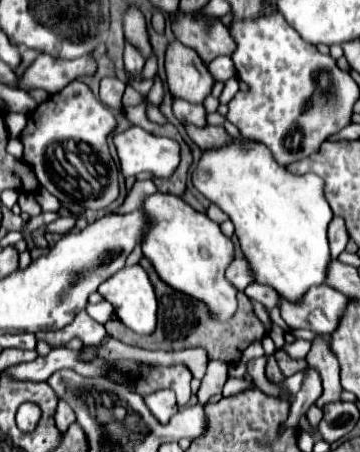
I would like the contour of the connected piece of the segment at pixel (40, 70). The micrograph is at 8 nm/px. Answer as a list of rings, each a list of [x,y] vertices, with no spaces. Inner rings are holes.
[[[93,52],[75,60],[53,58],[51,54],[41,54],[21,76],[23,82],[19,82],[19,88],[23,90],[43,88],[49,94],[55,94],[57,90],[63,90],[75,78],[93,76],[95,72],[97,72],[97,62],[93,58]]]

